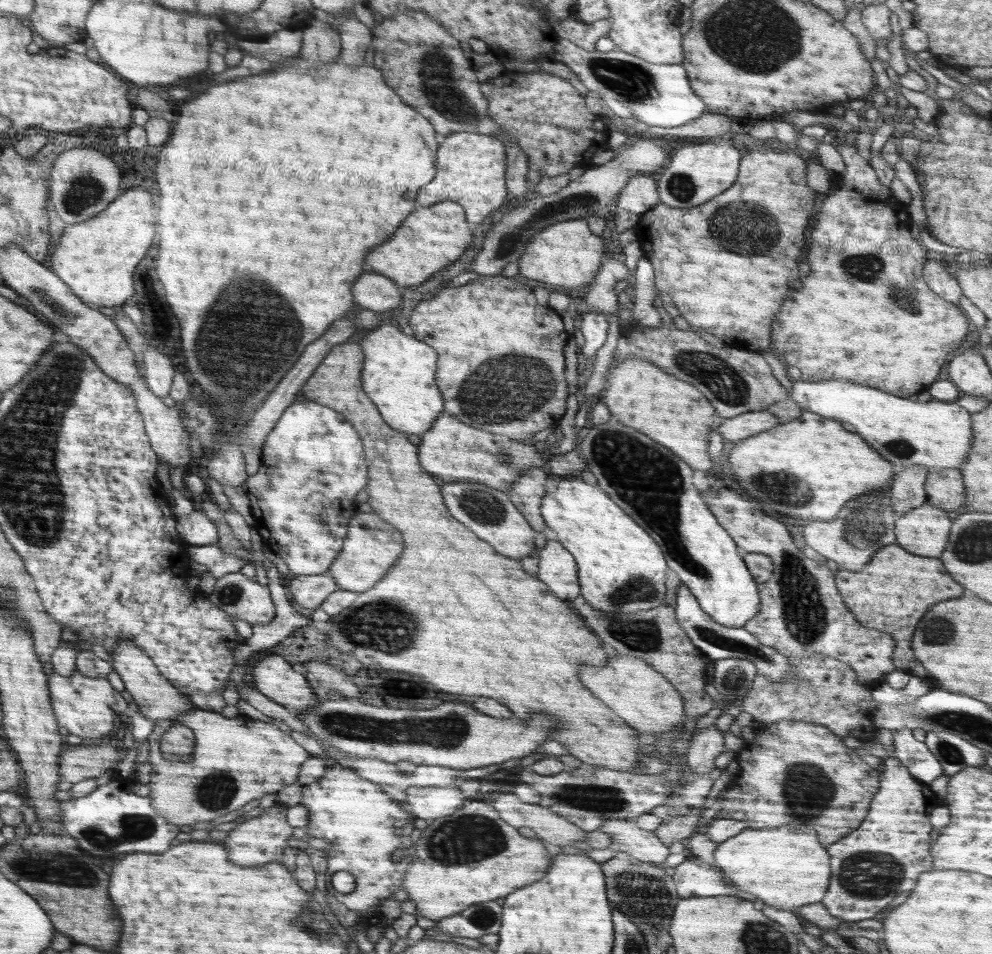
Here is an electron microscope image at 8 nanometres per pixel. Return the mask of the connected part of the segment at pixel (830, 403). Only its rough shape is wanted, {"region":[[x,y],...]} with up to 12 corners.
{"region":[[848,380],[794,381],[804,411],[850,422],[894,468],[957,468],[972,441],[957,401]]}

